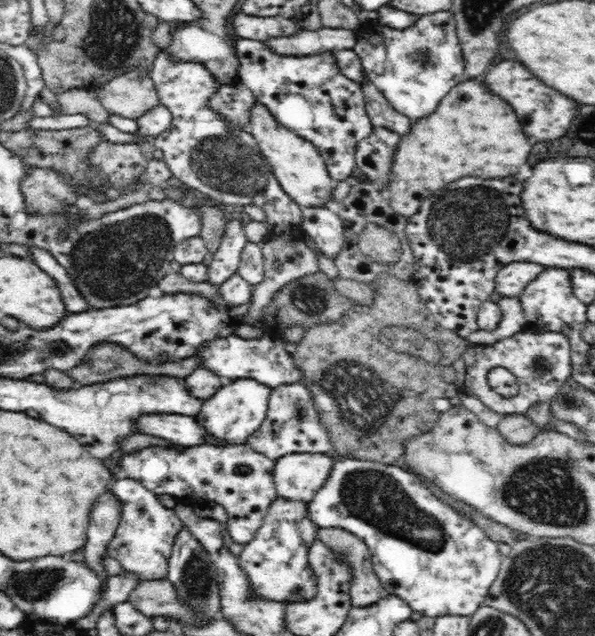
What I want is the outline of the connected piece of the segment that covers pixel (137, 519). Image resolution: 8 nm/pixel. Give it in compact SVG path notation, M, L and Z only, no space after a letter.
M122 476L114 478L114 484L111 484L109 491L119 503L119 522L114 535L106 542L105 554L118 560L122 568L134 570L140 576L154 579L164 578L168 572L172 544L174 544L176 534L178 534L183 526L183 522L180 521L180 516L177 515L176 509L162 506L158 495L149 492L146 488L142 487L142 484L135 480L122 478Z

